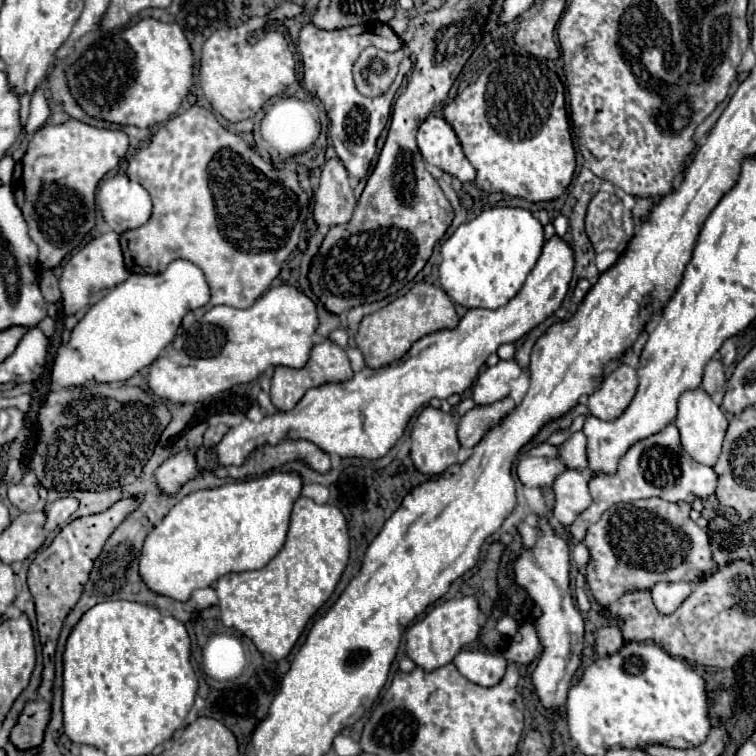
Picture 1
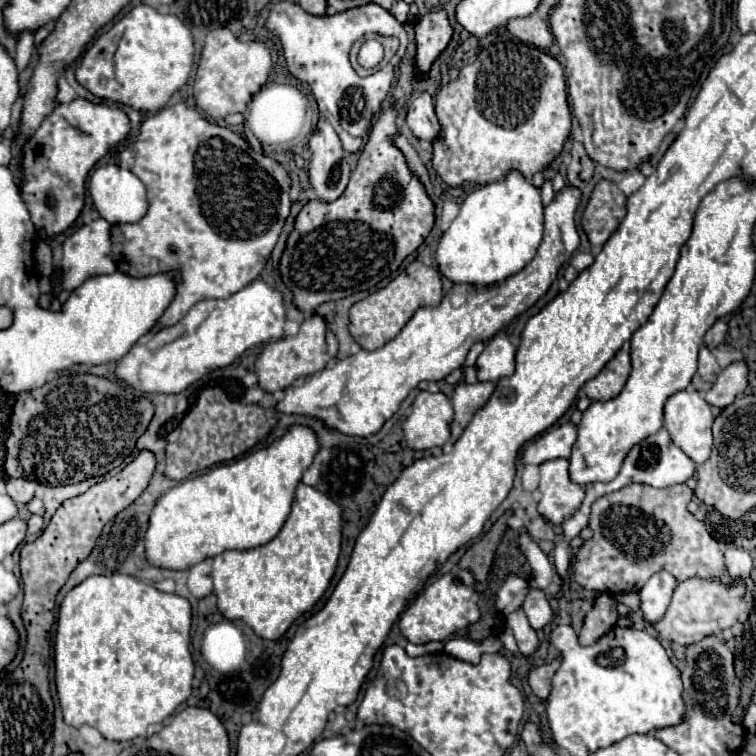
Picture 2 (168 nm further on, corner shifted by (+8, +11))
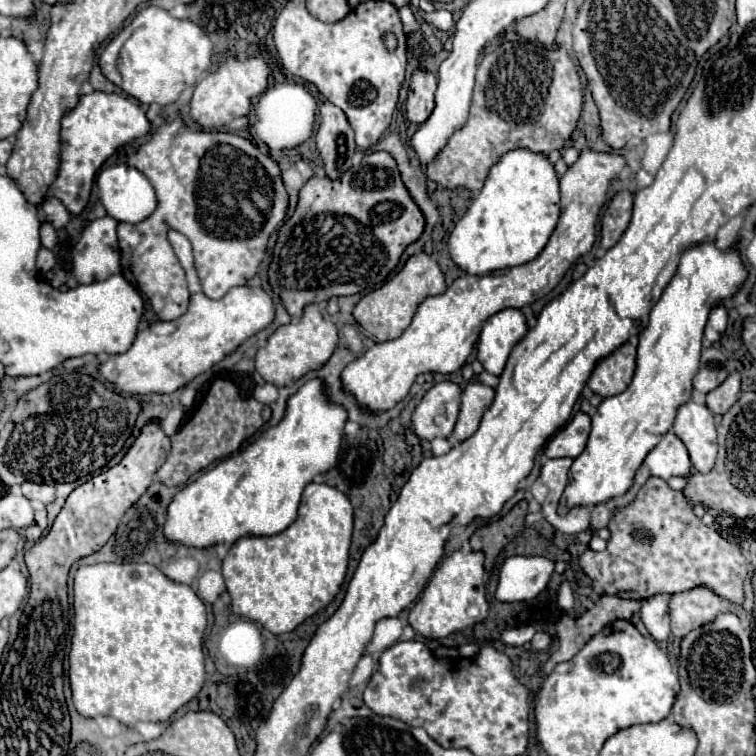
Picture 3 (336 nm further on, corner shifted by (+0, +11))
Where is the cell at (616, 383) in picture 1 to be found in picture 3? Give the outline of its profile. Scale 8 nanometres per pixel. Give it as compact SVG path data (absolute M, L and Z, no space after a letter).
M631 343L621 345L615 353L597 363L591 379L587 381L587 387L601 397L623 393L635 373L635 355L637 353Z

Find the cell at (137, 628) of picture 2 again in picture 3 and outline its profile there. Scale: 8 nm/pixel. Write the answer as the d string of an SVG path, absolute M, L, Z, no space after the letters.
M149 563L83 565L75 573L73 613L75 633L69 653L69 681L79 715L89 719L105 715L127 727L141 721L163 723L201 691L205 683L201 641L207 613L189 585L169 581Z

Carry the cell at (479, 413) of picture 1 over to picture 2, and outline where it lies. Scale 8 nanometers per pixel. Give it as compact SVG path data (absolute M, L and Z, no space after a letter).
M459 383L455 387L453 397L451 397L453 411L455 411L455 417L451 423L451 439L453 441L459 439L459 435L471 421L471 417L489 401L493 389L495 389L493 383L475 383L475 385Z

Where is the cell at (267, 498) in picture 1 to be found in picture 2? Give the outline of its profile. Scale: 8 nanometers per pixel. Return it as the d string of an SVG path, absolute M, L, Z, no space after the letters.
M291 425L287 433L277 441L273 441L269 447L255 449L249 455L243 455L241 459L217 465L207 473L177 483L157 501L149 517L149 529L145 533L145 549L149 563L165 569L187 569L197 565L205 557L215 557L227 549L243 551L269 543L289 517L293 493L303 473L313 463L317 451L319 451L319 441L311 427Z

